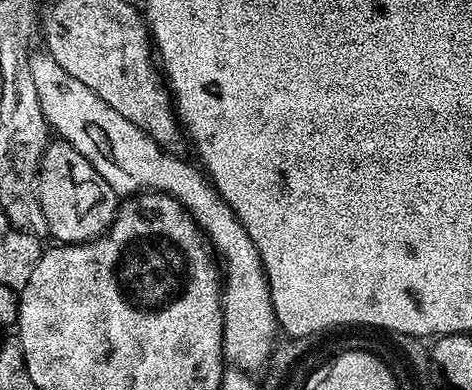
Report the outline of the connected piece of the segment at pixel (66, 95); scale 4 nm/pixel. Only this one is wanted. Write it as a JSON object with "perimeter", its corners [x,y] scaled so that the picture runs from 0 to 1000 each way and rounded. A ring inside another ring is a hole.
{"perimeter":[[[81,126],[64,141],[64,174],[68,177],[68,208],[76,218],[76,249],[85,249],[85,279],[97,303],[97,323],[108,338],[114,336],[129,364],[153,372],[153,382],[161,392],[169,392],[169,403],[178,403],[178,413],[186,413],[186,423],[195,423],[195,433],[203,433],[203,444],[212,444],[212,454],[220,454],[220,464],[229,464],[233,487],[252,505],[284,505],[294,495],[326,495],[335,492],[347,500],[360,500],[367,510],[377,510],[394,531],[394,544],[403,549],[419,569],[419,582],[426,587],[436,610],[443,613],[447,636],[466,677],[466,713],[470,718],[470,905],[481,933],[494,936],[506,951],[523,956],[553,954],[564,933],[572,926],[572,910],[578,905],[585,872],[593,859],[593,841],[589,833],[589,815],[576,792],[576,772],[572,769],[572,733],[564,718],[564,695],[555,685],[551,669],[551,649],[542,638],[542,628],[534,628],[534,608],[525,608],[525,597],[517,587],[517,577],[508,577],[508,567],[500,556],[500,546],[485,531],[477,515],[466,505],[466,495],[453,482],[451,469],[436,456],[434,446],[409,415],[392,418],[386,408],[375,408],[373,400],[360,397],[369,392],[354,392],[345,379],[335,374],[331,359],[320,356],[301,328],[280,321],[280,310],[271,310],[263,300],[254,300],[254,290],[246,290],[246,279],[237,279],[237,269],[229,269],[220,259],[212,259],[212,249],[203,249],[203,238],[195,238],[195,228],[186,228],[186,218],[178,218],[178,208],[161,208],[161,197],[153,197],[153,187],[136,187],[136,177],[127,177],[127,167],[119,167],[119,156],[110,144],[97,138],[95,128]]]}

